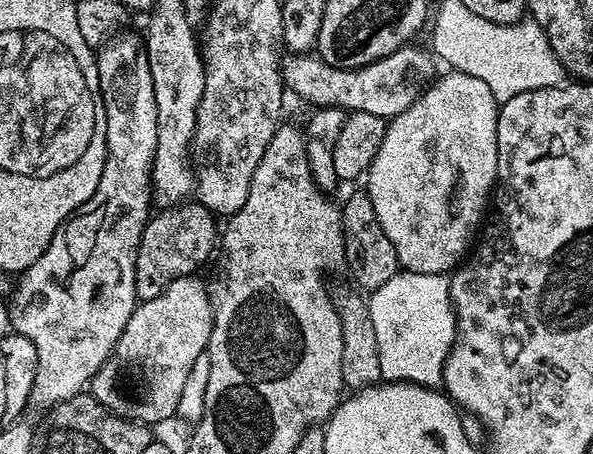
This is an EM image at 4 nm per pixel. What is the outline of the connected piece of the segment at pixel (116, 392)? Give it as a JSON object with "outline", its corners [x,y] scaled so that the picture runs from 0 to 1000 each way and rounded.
{"outline":[[[336,606],[309,608],[287,621],[266,656],[238,661],[206,727],[206,744],[192,762],[182,795],[162,819],[152,848],[152,868],[180,907],[191,907],[209,925],[228,925],[231,934],[265,938],[275,925],[292,923],[300,903],[300,874],[307,850],[334,789],[346,782],[358,725],[359,663],[351,661],[351,643],[336,617]]]}

